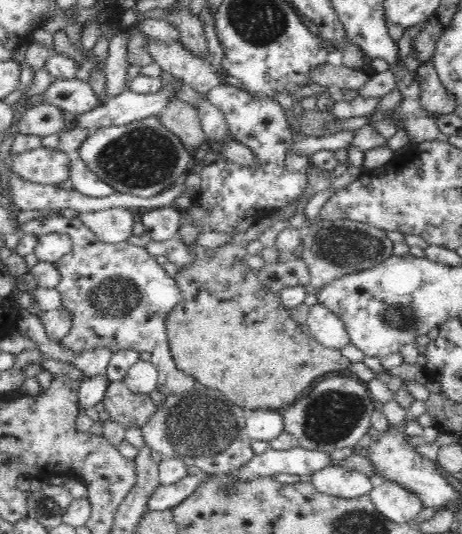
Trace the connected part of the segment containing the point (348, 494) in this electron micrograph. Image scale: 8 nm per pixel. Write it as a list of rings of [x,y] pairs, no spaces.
[[[340,465],[324,467],[311,474],[311,477],[311,483],[320,492],[343,499],[363,497],[373,489],[369,476]]]

